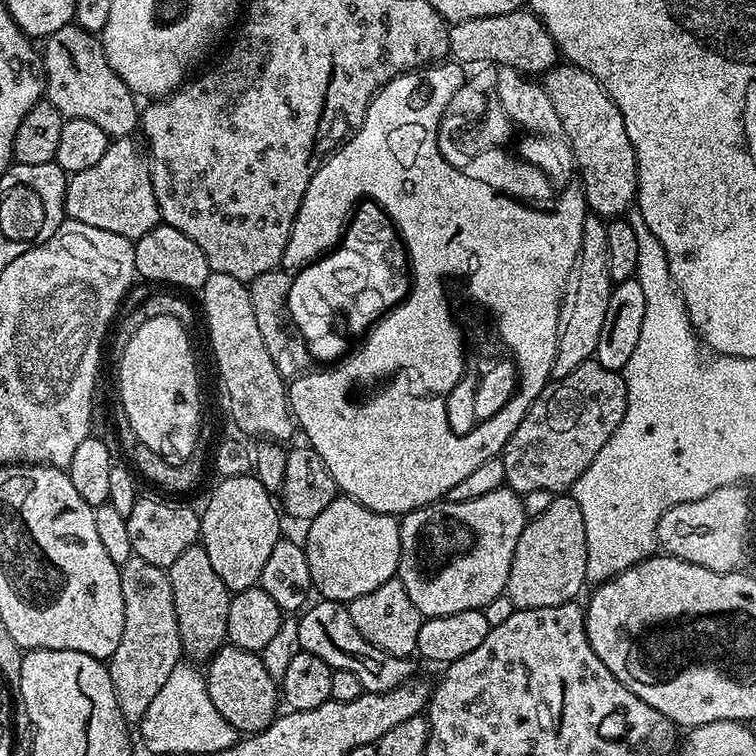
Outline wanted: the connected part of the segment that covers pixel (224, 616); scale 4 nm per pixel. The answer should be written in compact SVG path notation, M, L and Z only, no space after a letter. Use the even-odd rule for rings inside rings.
M200 542L182 550L180 557L166 571L174 590L174 614L178 618L183 655L192 662L207 662L219 648L225 647L228 638L228 588L222 578L218 578Z

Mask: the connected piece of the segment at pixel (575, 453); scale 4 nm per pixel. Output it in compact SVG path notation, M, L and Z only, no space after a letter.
M595 358L570 370L566 378L549 380L504 447L507 487L521 494L534 490L567 493L586 466L594 462L594 454L606 446L610 434L618 430L627 405L628 387L623 375L606 370Z

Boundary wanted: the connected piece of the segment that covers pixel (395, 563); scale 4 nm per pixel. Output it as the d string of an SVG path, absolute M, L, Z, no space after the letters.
M337 498L313 520L307 521L308 537L302 540L306 562L310 566L312 587L323 599L347 602L378 590L382 582L393 579L400 566L400 520L384 512L375 512L351 498Z

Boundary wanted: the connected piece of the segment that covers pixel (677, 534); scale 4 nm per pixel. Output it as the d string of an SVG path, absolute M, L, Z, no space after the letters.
M724 488L714 490L706 494L706 498L691 500L685 504L679 504L668 509L656 527L655 539L660 539L660 544L665 553L677 556L679 560L685 560L691 564L697 564L703 568L709 568L715 572L730 572L737 567L736 564L744 556L744 536L748 536L750 529L744 525L746 514L742 508L735 504L733 491Z

